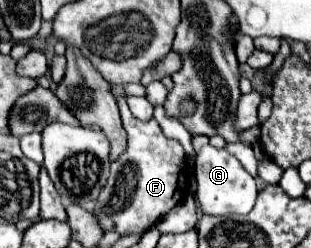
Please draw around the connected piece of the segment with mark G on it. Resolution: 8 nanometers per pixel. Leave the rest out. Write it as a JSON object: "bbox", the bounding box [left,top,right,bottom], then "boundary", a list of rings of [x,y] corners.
{"bbox":[195,145,257,215],"boundary":[[[203,145],[197,151],[195,159],[195,177],[197,177],[197,201],[207,215],[247,215],[257,197],[255,179],[243,169],[243,165],[225,149],[215,149],[213,145]]]}

